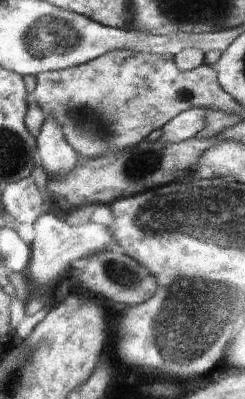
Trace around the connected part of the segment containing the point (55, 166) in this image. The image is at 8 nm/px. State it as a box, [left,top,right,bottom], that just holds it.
[36,116,78,178]

